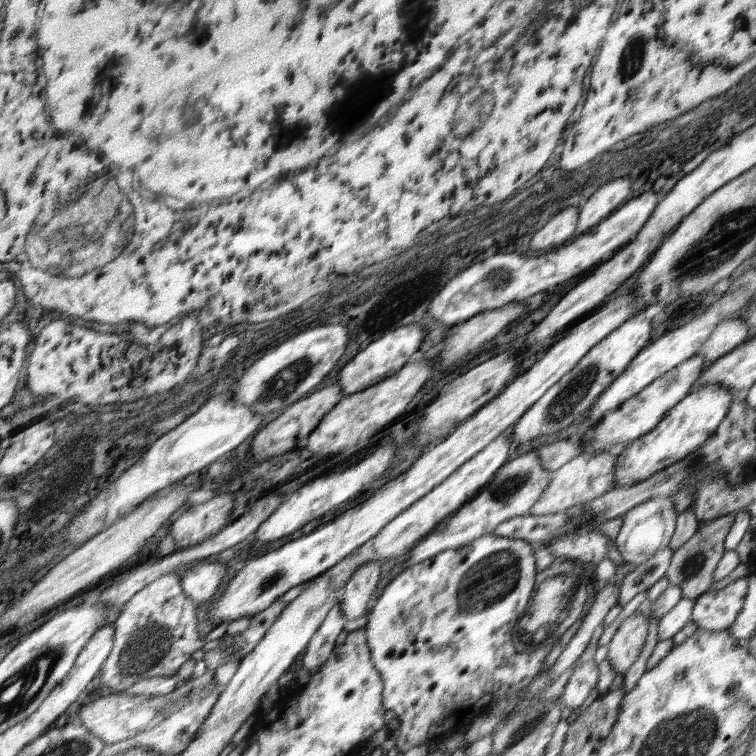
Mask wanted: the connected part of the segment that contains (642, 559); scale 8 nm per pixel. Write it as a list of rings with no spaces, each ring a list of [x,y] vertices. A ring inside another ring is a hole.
[[[668,497],[648,500],[633,508],[628,514],[624,514],[622,526],[614,541],[623,560],[638,567],[656,555],[656,552],[668,547],[675,531],[677,515]]]

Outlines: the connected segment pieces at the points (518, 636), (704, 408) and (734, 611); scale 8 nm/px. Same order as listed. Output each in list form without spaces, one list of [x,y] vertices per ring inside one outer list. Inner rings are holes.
[[[490,533],[477,538],[469,545],[447,549],[438,554],[437,557],[431,557],[418,565],[408,567],[382,590],[380,598],[376,599],[368,610],[368,622],[365,632],[373,662],[383,678],[385,707],[392,710],[400,721],[400,727],[395,732],[397,740],[395,752],[404,752],[414,748],[414,746],[426,744],[430,741],[449,738],[452,734],[460,731],[460,726],[464,726],[467,722],[474,722],[476,717],[480,717],[488,711],[496,701],[503,701],[506,696],[516,694],[531,684],[533,678],[540,672],[540,667],[546,656],[550,654],[553,646],[560,639],[560,637],[555,638],[555,642],[548,647],[532,646],[534,651],[522,652],[519,649],[529,647],[529,643],[532,641],[532,634],[523,632],[521,626],[528,618],[531,602],[534,602],[539,586],[542,586],[542,582],[537,582],[538,574],[541,574],[541,572],[537,568],[533,544],[520,539],[492,536],[492,533]]]
[[[722,385],[696,387],[652,432],[621,448],[617,458],[616,487],[641,483],[700,449],[728,416],[732,394]]]
[[[738,578],[720,591],[704,592],[694,599],[692,623],[698,629],[724,631],[730,628],[742,612],[749,582]]]

